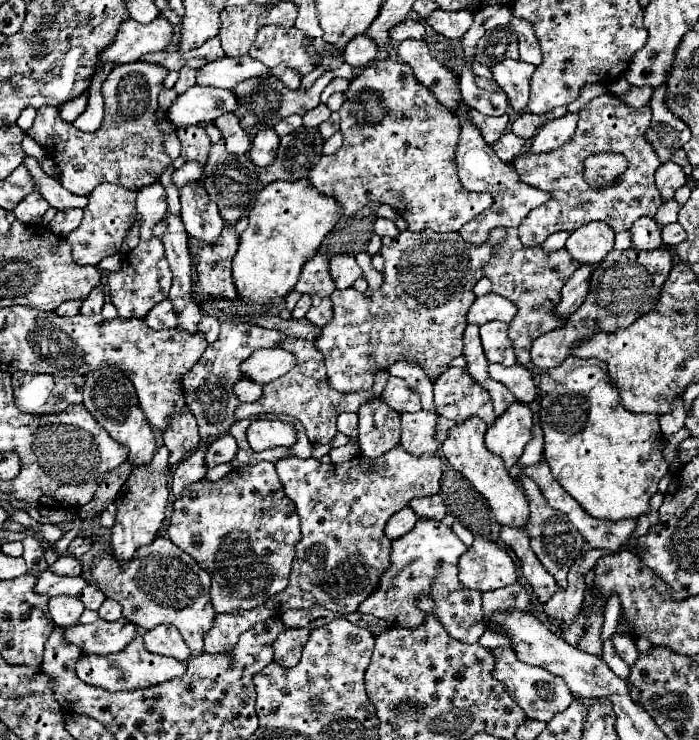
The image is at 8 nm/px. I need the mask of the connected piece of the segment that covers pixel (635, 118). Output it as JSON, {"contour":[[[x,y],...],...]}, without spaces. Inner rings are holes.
{"contour":[[[602,94],[590,100],[580,110],[576,134],[562,148],[540,152],[540,154],[534,154],[530,150],[522,152],[514,160],[514,168],[520,180],[552,194],[552,200],[530,210],[530,214],[520,224],[522,244],[540,246],[550,234],[562,230],[574,232],[588,222],[606,222],[614,232],[622,232],[622,230],[630,230],[632,224],[642,216],[654,218],[656,210],[662,204],[662,196],[654,184],[654,172],[662,162],[658,160],[658,154],[654,152],[652,144],[646,140],[650,120],[652,120],[652,112],[648,106],[630,108],[624,102],[620,102],[618,96]],[[604,150],[624,154],[630,166],[620,176],[618,184],[604,190],[592,190],[584,182],[584,174],[582,174],[584,158]]]}

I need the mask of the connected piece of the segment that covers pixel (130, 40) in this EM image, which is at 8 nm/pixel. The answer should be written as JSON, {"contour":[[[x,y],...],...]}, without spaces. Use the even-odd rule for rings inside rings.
{"contour":[[[162,16],[154,18],[150,24],[140,24],[130,18],[120,26],[112,46],[100,54],[98,66],[108,62],[136,62],[142,54],[166,50],[172,44],[172,36],[172,24]]]}

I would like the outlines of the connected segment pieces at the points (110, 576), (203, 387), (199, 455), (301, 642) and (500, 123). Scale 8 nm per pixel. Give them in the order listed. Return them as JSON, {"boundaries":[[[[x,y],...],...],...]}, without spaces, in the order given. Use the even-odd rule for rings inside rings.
{"boundaries":[[[[160,536],[150,546],[138,548],[130,562],[114,560],[112,552],[96,554],[92,560],[92,578],[106,598],[122,604],[122,616],[134,626],[152,630],[160,624],[172,624],[194,654],[202,652],[204,634],[216,616],[210,604],[210,576],[168,538]]],[[[222,322],[218,340],[214,344],[210,344],[206,348],[206,352],[202,354],[202,358],[194,364],[194,368],[190,368],[190,372],[186,372],[186,376],[182,376],[182,388],[186,392],[186,404],[188,404],[190,412],[194,414],[194,418],[198,420],[198,428],[200,428],[200,438],[202,440],[220,438],[236,422],[234,420],[234,410],[236,410],[236,406],[240,402],[234,396],[232,386],[240,378],[244,378],[244,374],[240,372],[240,364],[254,350],[258,350],[258,348],[274,348],[284,338],[286,338],[286,334],[282,334],[278,330],[268,330],[268,328],[262,328],[262,326],[256,326],[256,324]]],[[[208,442],[200,444],[198,450],[194,450],[186,460],[182,460],[172,476],[172,492],[174,496],[178,498],[182,488],[190,486],[192,482],[196,480],[202,480],[206,476],[206,462],[204,462],[204,456],[206,456],[206,448],[210,448]]],[[[286,628],[284,632],[278,634],[278,638],[274,640],[274,662],[282,668],[292,668],[294,664],[298,664],[300,656],[302,656],[302,648],[306,646],[310,636],[308,628]]],[[[470,110],[470,120],[482,132],[486,144],[494,144],[508,130],[508,114],[490,118],[490,116],[482,116],[478,110]]]]}

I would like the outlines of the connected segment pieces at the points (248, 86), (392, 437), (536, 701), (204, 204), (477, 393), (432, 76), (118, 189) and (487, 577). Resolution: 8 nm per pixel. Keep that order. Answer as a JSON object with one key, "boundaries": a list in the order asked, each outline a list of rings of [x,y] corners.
{"boundaries":[[[[343,63],[340,68],[327,71],[322,78],[318,78],[314,82],[312,88],[308,90],[296,90],[296,92],[290,92],[290,88],[286,88],[282,84],[282,80],[278,80],[272,72],[266,74],[266,76],[256,76],[256,78],[250,78],[250,80],[244,80],[242,84],[238,84],[234,88],[234,94],[238,98],[238,108],[234,110],[234,116],[240,120],[240,126],[242,128],[252,128],[252,126],[266,126],[266,128],[272,128],[274,124],[278,124],[282,118],[286,116],[292,116],[292,114],[300,114],[304,116],[308,110],[316,108],[318,102],[320,102],[320,94],[322,90],[326,88],[326,84],[332,82],[334,78],[344,78],[348,81],[354,77],[353,68]]],[[[374,398],[358,410],[362,456],[378,458],[400,442],[400,416],[382,398]]],[[[504,646],[504,648],[494,648],[490,650],[496,658],[496,666],[494,666],[494,672],[492,676],[502,682],[506,686],[506,692],[518,702],[518,706],[526,712],[528,718],[534,718],[534,720],[542,720],[542,722],[550,722],[558,712],[566,710],[574,696],[572,692],[566,688],[566,682],[558,676],[552,676],[550,672],[546,672],[544,668],[536,668],[536,666],[528,666],[520,660],[516,660],[516,654],[512,648]]],[[[190,182],[180,190],[180,204],[186,232],[206,244],[214,244],[224,228],[224,220],[216,204],[208,198],[208,192],[204,188],[198,192],[198,182]]],[[[450,367],[436,382],[434,382],[434,402],[436,402],[436,412],[444,418],[450,418],[454,422],[464,422],[470,416],[480,416],[486,424],[492,424],[496,420],[492,412],[492,400],[486,390],[478,382],[474,382],[471,376],[462,374],[462,368]]],[[[424,40],[400,42],[398,56],[402,62],[412,66],[416,80],[430,88],[448,110],[454,112],[454,108],[462,104],[462,96],[458,92],[458,74],[434,58]]],[[[100,184],[98,188],[94,188],[94,192],[90,194],[90,204],[84,208],[86,214],[82,218],[82,224],[66,236],[66,240],[72,246],[72,258],[76,260],[76,264],[96,266],[102,258],[112,256],[120,250],[122,240],[130,232],[130,226],[134,224],[136,218],[134,200],[136,200],[136,192],[126,190],[122,186]]],[[[476,538],[468,552],[458,560],[458,580],[478,592],[498,590],[518,580],[516,566],[508,552],[498,544]]]]}

